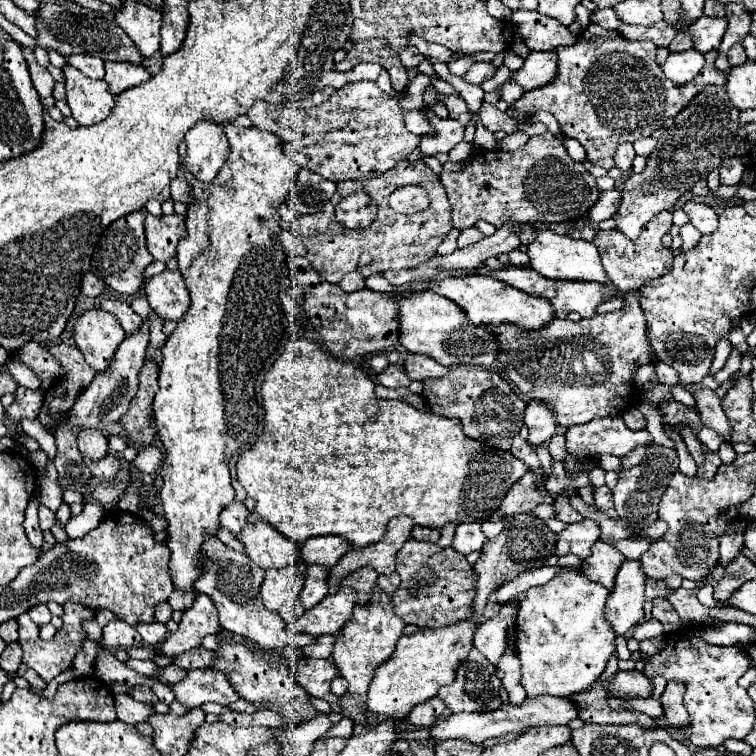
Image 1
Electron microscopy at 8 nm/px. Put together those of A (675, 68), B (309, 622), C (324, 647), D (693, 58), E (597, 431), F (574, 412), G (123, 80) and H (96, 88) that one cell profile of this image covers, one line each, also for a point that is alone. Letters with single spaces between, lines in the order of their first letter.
A D
B
C
E
F
G
H

